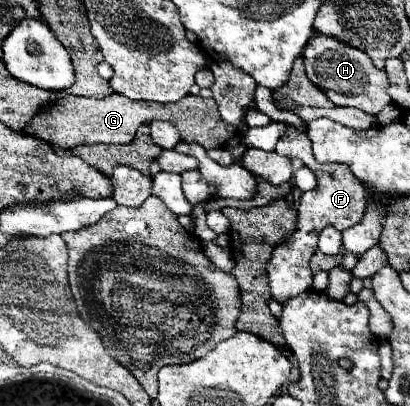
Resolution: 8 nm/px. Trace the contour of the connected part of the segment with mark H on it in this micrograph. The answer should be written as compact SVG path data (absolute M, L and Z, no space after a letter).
M315 34L307 42L307 46L303 50L303 58L305 58L305 72L307 72L309 80L317 88L321 88L335 106L359 108L359 110L375 116L385 106L393 104L391 96L387 94L387 86L389 86L387 72L375 68L371 58L367 58L367 54L363 50L359 50L351 44L345 44L333 36Z

